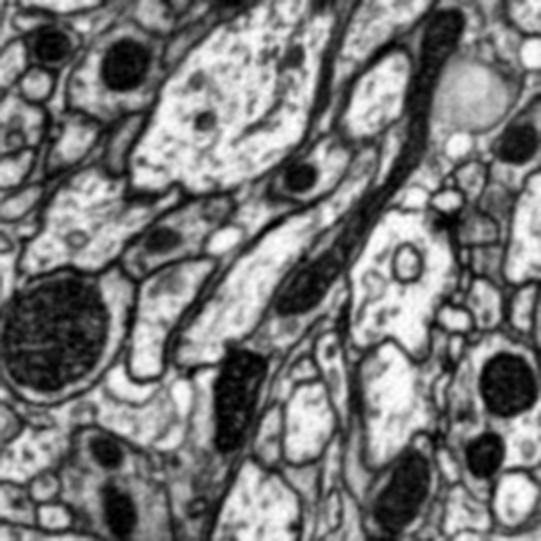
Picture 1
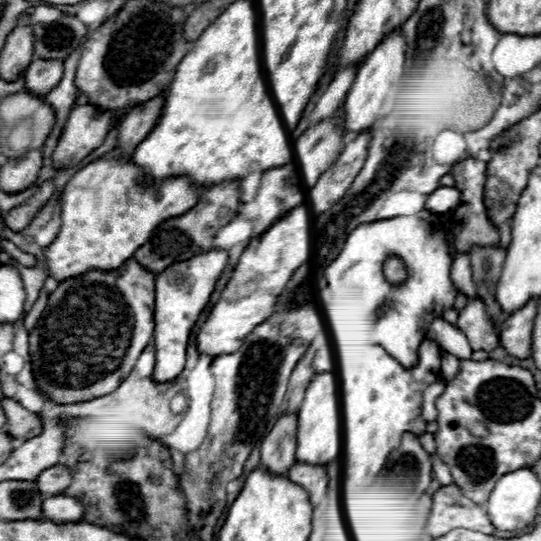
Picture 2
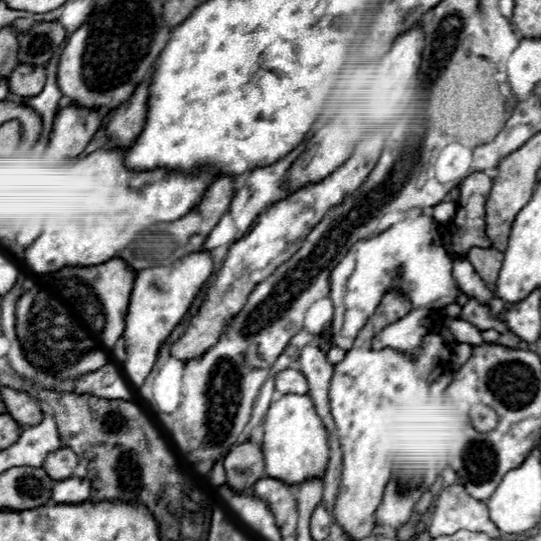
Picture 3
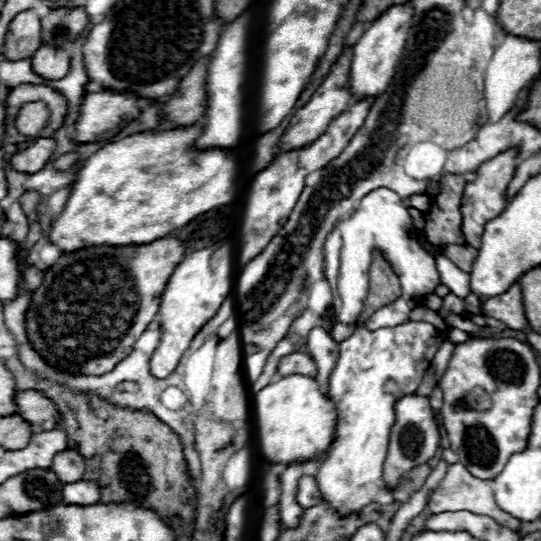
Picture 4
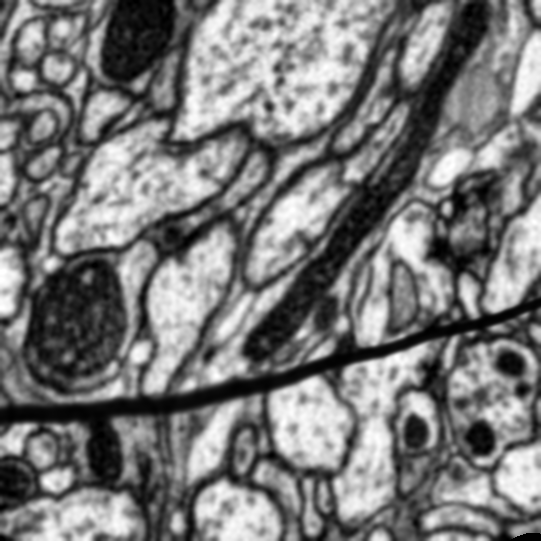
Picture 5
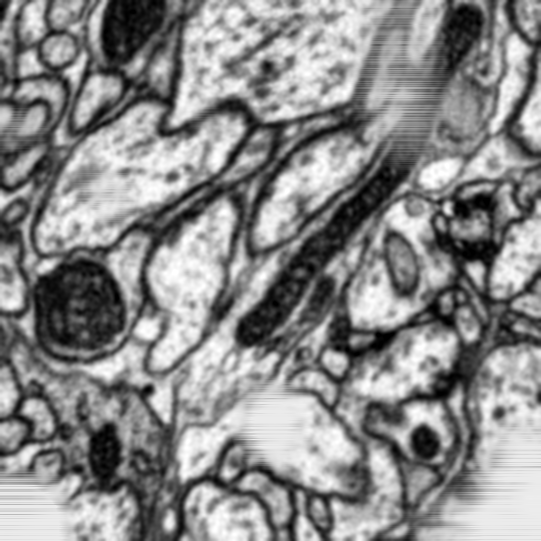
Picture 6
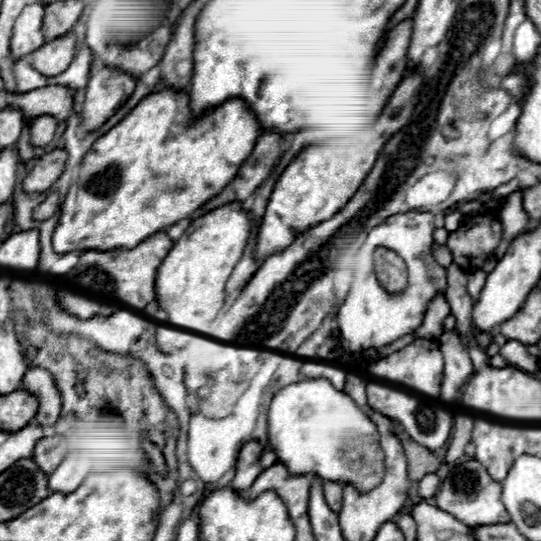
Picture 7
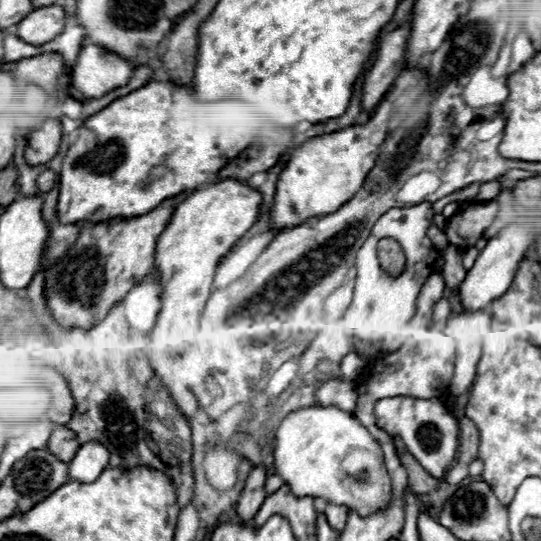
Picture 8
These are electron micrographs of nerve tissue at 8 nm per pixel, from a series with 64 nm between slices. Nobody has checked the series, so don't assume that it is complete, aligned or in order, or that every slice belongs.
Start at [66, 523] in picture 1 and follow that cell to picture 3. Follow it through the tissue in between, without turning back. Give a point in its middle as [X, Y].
[72, 490]

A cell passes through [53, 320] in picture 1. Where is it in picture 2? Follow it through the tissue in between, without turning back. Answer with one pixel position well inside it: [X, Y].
[88, 342]

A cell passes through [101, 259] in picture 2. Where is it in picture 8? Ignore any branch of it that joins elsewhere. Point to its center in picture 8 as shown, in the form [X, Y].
[161, 144]

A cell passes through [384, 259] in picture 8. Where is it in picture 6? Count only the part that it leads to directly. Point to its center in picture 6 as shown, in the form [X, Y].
[400, 256]

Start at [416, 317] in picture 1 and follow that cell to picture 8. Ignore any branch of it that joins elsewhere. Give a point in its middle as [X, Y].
[378, 310]

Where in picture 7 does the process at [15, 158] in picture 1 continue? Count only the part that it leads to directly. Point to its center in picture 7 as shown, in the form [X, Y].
[46, 170]

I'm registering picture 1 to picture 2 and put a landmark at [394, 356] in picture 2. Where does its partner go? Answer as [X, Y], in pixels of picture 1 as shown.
[405, 347]

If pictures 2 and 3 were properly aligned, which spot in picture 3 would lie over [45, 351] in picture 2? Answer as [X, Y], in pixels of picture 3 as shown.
[27, 335]

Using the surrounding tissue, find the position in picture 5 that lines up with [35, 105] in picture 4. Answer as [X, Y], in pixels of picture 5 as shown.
[39, 115]

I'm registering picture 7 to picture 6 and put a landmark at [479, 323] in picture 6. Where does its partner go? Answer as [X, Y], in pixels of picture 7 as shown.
[468, 348]

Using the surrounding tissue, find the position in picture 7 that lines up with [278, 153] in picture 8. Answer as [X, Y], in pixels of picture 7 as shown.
[278, 157]

